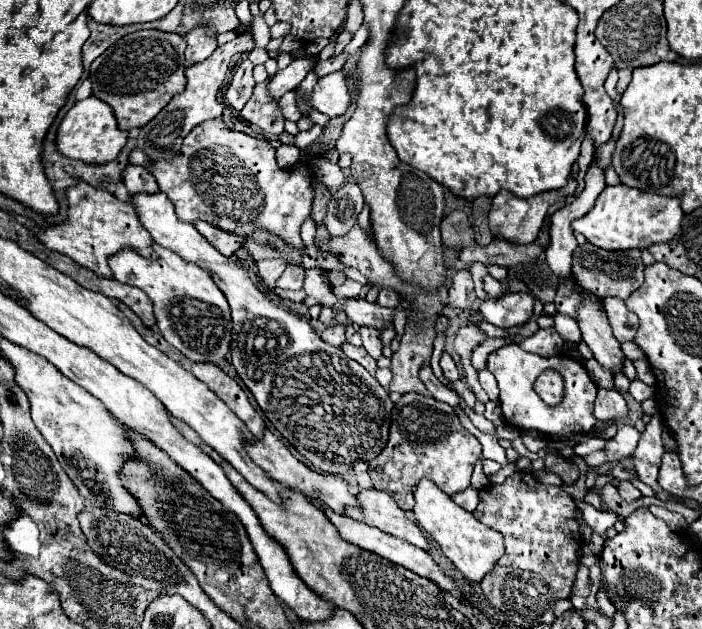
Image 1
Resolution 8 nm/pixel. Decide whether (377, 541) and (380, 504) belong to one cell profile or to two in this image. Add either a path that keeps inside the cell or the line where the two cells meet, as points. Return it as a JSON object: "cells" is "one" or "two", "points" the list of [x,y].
{"cells":"two","points":[[345,515],[354,518],[354,520],[364,522],[368,526],[379,528],[386,534],[397,536],[422,550],[429,551]]}

